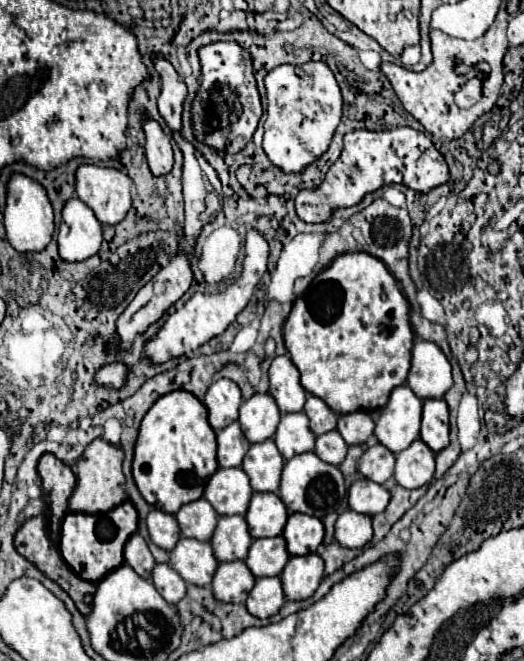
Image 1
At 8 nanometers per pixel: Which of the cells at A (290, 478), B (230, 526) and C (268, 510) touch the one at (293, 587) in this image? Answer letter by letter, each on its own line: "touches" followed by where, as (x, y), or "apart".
A: apart
B: apart
C: apart

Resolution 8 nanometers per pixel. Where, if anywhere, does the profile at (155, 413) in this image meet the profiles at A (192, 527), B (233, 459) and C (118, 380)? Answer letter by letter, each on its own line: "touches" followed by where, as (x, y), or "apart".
A: touches (187, 503)
B: touches (216, 448)
C: apart

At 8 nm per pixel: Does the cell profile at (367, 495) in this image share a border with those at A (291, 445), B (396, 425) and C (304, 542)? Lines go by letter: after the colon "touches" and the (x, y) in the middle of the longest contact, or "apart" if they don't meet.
A: apart
B: apart
C: apart

